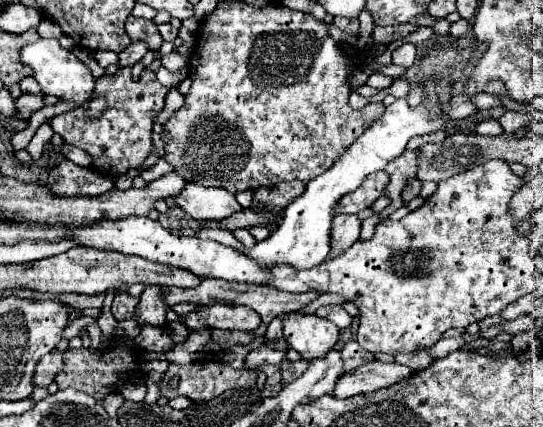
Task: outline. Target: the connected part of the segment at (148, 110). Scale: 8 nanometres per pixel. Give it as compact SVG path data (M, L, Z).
M120 68L112 76L102 76L96 80L96 92L106 96L108 108L98 120L88 120L84 110L74 108L62 112L50 120L50 126L62 140L70 146L76 146L90 154L94 172L116 178L126 174L130 168L140 168L152 150L152 122L164 108L164 98L170 88L162 86L156 80L156 74L150 68L144 68L138 76L132 74L132 68Z

